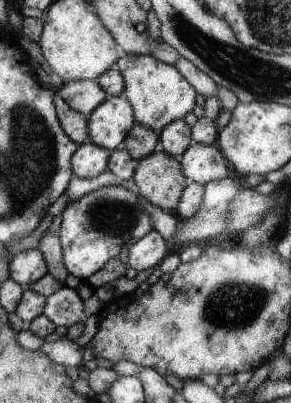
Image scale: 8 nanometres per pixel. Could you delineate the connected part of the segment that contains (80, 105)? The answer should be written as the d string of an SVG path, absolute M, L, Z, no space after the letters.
M96 79L59 81L57 91L75 111L86 116L90 116L108 97Z

